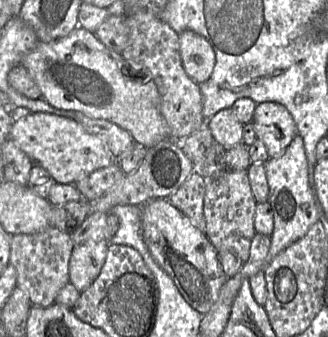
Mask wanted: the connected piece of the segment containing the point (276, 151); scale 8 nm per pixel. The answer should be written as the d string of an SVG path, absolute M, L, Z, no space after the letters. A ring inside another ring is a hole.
M276 102L256 104L251 122L256 138L264 143L269 158L280 157L298 134L289 111Z

